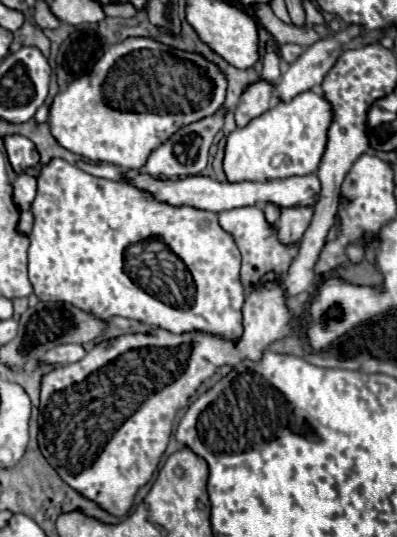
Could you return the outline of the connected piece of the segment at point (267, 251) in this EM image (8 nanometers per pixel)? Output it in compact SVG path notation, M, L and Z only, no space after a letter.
M258 205L252 207L240 207L240 209L232 209L232 211L222 211L218 215L220 219L220 227L230 233L242 253L242 271L240 271L240 281L244 285L244 291L250 293L254 287L260 285L260 279L264 273L272 271L276 273L276 277L286 277L290 263L296 259L298 255L298 247L300 243L280 243L278 239L278 231L274 225L270 225L264 217L264 209Z

